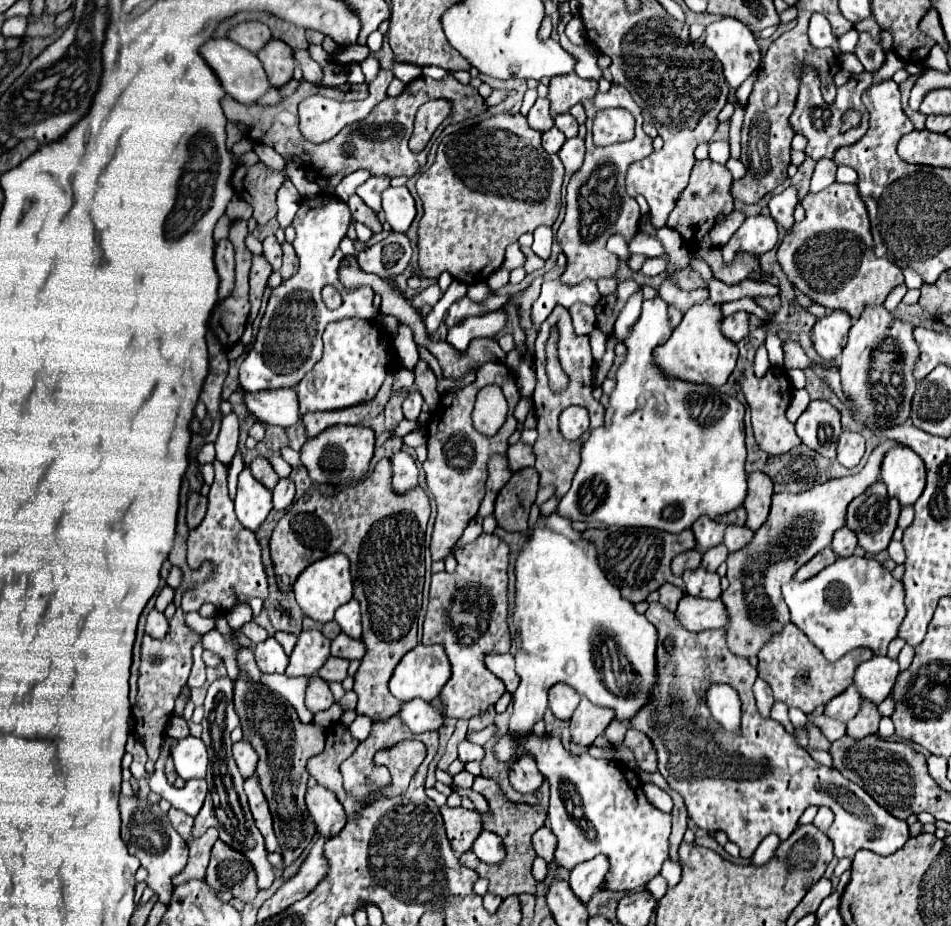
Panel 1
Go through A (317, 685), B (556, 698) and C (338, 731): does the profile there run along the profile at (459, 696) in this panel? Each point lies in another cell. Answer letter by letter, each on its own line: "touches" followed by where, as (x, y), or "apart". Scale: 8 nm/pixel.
A: apart
B: apart
C: apart

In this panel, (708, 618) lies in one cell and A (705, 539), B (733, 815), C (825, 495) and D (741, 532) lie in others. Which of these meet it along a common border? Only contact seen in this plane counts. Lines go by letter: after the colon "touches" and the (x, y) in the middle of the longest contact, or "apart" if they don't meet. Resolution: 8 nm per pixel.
A: apart
B: touches (694, 631)
C: touches (726, 610)
D: apart

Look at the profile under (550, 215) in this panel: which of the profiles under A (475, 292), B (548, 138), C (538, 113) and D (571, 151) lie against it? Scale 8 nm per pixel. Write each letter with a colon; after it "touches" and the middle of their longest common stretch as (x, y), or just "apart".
A: touches (476, 283)
B: touches (543, 146)
C: touches (531, 126)
D: touches (561, 162)

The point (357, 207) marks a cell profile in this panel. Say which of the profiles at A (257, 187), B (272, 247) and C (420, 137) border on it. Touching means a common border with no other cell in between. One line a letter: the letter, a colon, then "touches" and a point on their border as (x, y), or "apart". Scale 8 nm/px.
A: apart
B: apart
C: apart

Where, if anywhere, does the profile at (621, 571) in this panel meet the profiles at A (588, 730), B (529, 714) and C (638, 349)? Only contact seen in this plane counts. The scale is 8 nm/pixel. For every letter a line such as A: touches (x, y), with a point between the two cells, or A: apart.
A: apart
B: touches (603, 570)
C: touches (650, 528)

